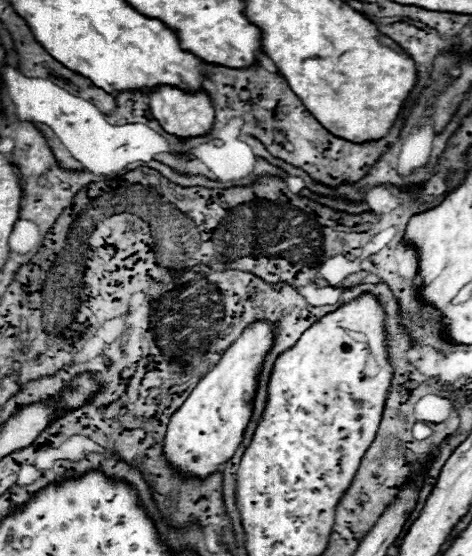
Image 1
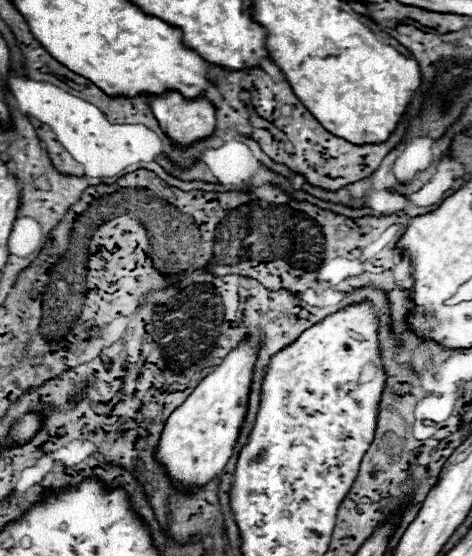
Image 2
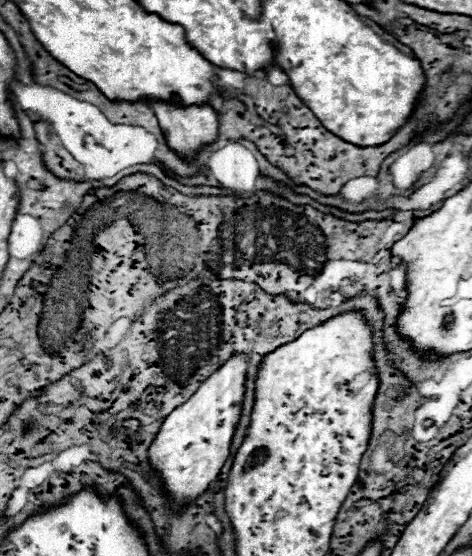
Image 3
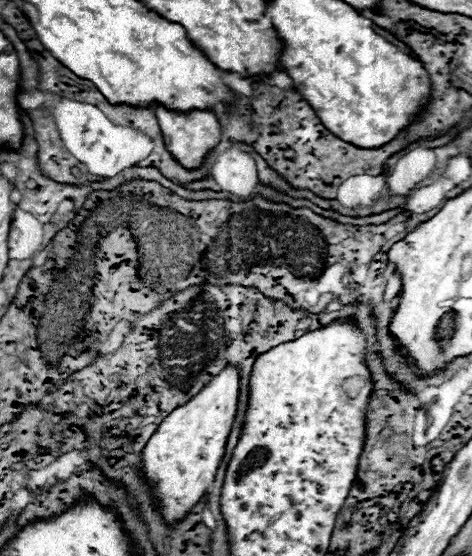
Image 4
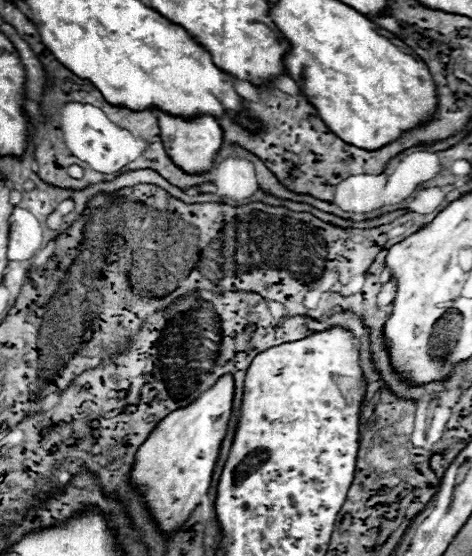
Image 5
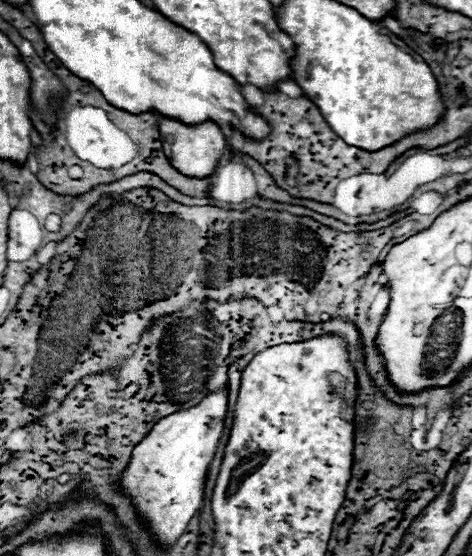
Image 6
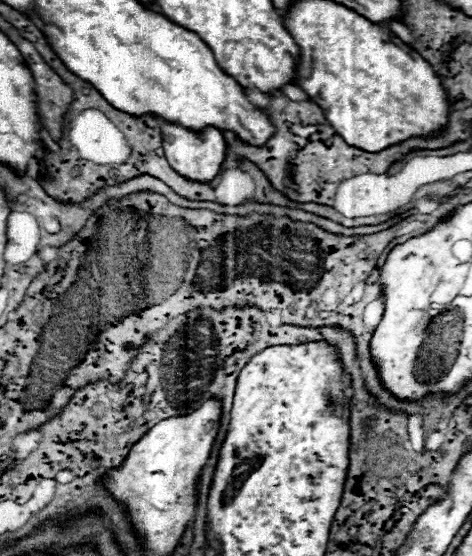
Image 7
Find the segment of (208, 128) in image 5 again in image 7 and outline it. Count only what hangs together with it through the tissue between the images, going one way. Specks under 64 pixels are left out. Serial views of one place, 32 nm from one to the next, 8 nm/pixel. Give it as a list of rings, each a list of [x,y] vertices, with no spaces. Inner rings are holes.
[[[164,122],[164,154],[168,158],[168,164],[180,174],[184,176],[186,180],[194,180],[194,182],[210,182],[222,162],[226,160],[226,154],[228,154],[228,144],[222,136],[222,132],[218,132],[216,128],[208,128],[204,132],[204,140],[198,138],[196,134],[192,134],[190,130],[182,128],[182,126],[176,126],[176,124],[168,124]]]

